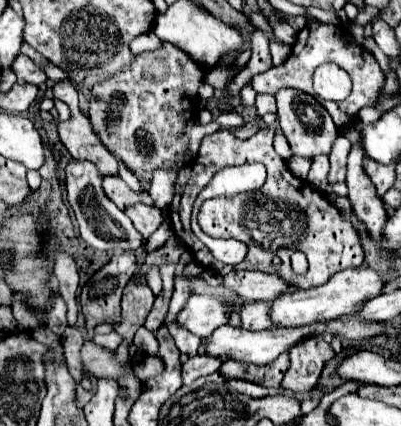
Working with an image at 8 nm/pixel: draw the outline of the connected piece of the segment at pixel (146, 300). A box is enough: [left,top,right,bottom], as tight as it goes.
[114,263,154,357]

